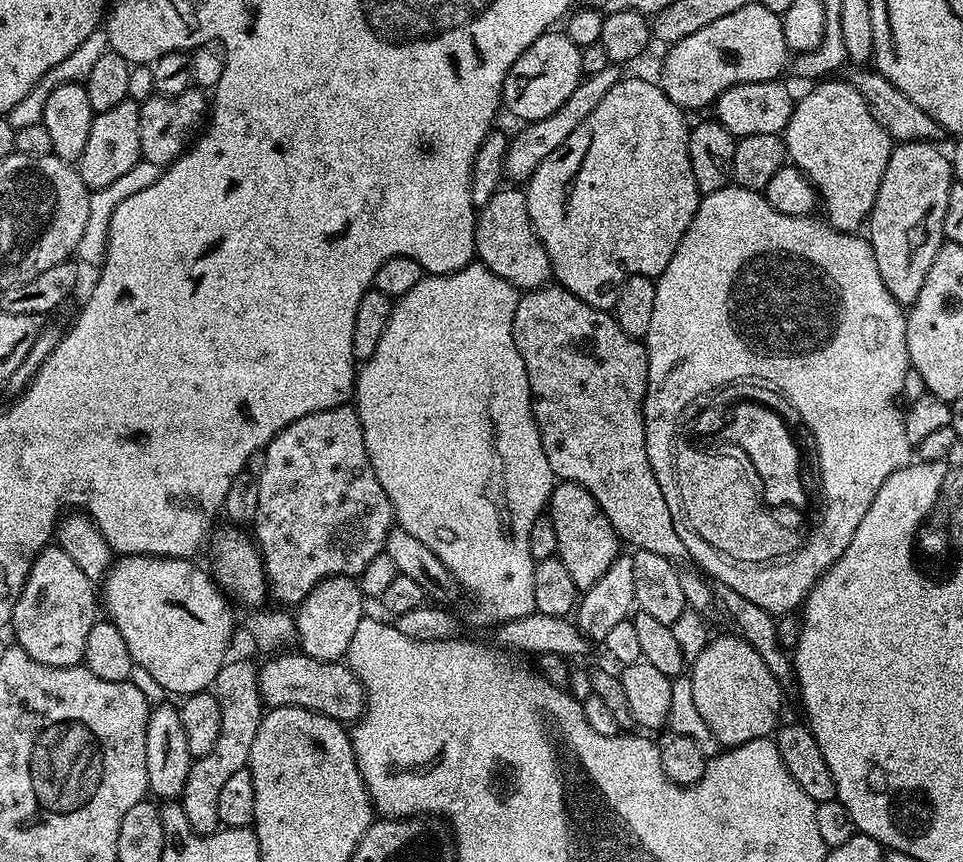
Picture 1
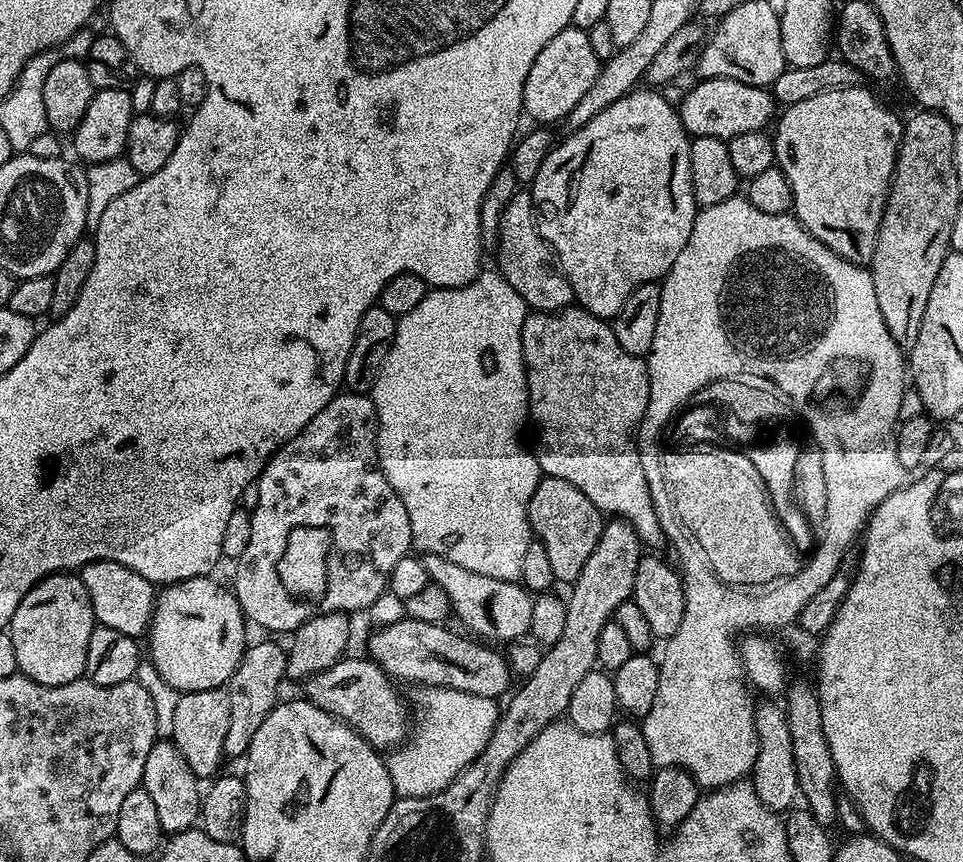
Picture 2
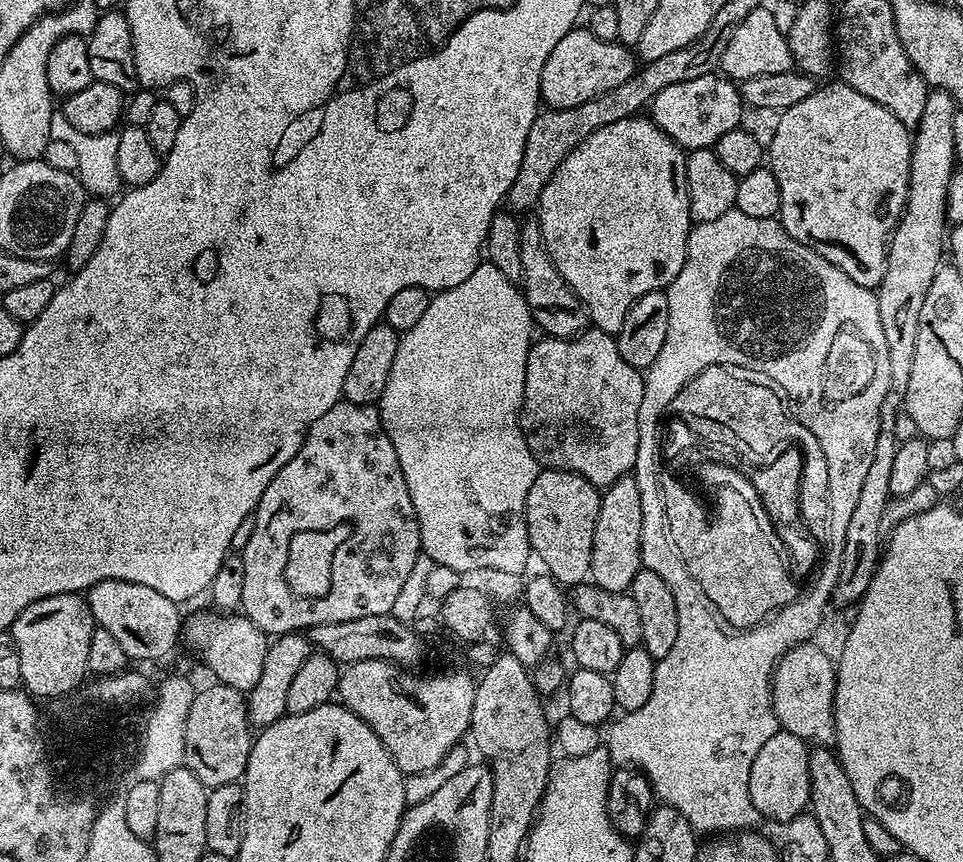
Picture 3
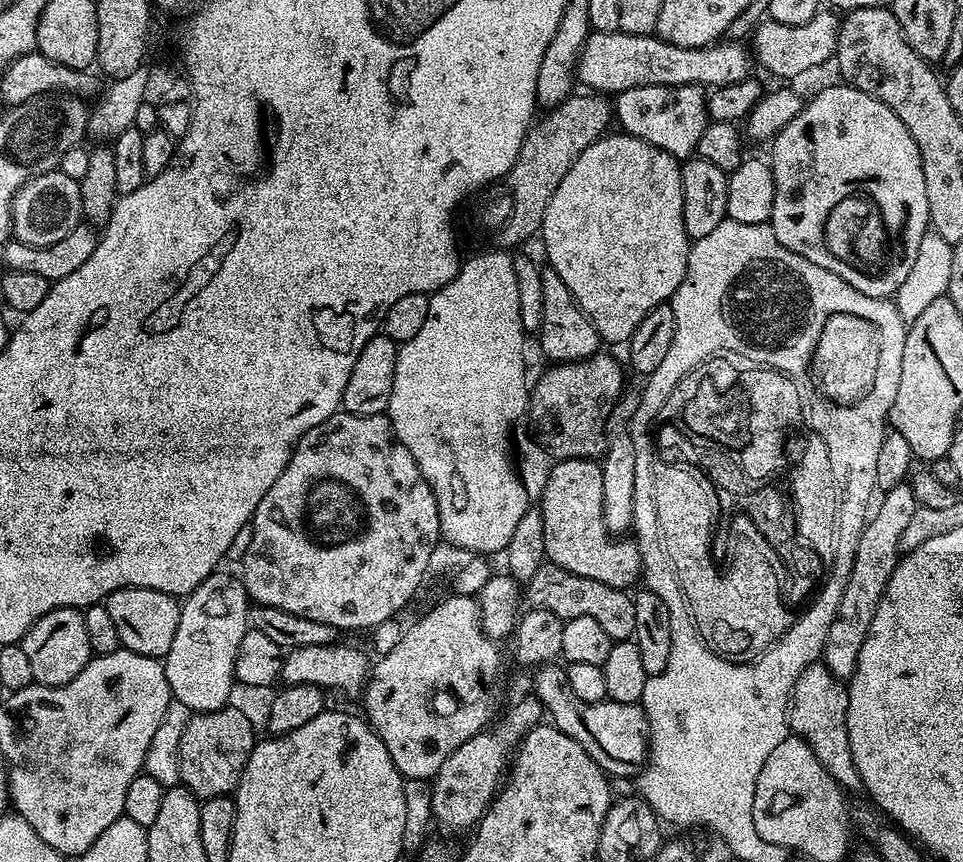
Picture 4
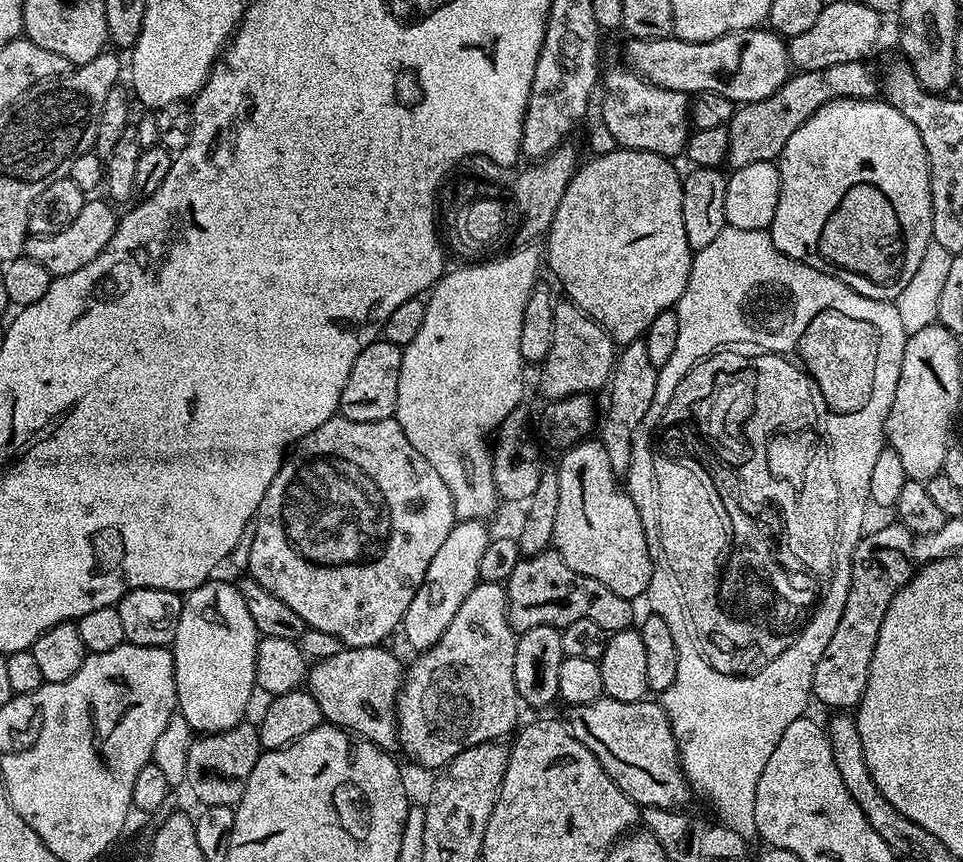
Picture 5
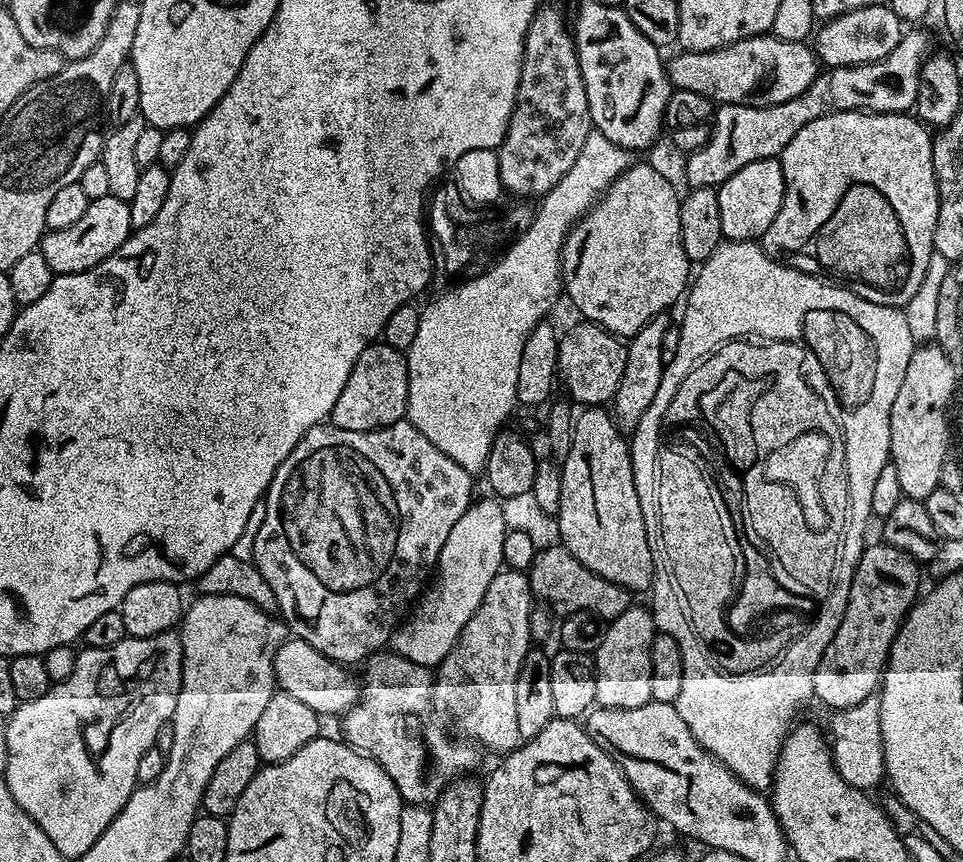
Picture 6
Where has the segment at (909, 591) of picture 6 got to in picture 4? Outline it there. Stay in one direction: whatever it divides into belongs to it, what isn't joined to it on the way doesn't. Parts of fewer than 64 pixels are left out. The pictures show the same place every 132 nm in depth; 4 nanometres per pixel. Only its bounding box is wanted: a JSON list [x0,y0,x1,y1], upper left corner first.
[822,482,918,682]

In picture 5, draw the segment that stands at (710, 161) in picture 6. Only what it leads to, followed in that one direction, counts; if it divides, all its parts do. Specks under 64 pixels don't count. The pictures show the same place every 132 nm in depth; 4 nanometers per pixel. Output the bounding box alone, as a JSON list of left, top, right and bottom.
[727,62,878,168]

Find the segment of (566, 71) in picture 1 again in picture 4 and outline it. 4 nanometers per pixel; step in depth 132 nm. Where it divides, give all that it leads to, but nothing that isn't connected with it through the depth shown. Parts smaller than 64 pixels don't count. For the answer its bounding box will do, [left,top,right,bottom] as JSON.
[575,31,750,94]

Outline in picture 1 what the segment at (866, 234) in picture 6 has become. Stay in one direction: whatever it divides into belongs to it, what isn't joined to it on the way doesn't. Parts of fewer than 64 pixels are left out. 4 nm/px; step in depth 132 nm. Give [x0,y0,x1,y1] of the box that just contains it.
[783,78,894,233]

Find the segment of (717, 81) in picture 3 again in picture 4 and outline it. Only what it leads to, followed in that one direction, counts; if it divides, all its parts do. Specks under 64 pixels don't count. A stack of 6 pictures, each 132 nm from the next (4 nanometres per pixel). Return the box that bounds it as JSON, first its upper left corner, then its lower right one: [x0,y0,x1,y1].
[614,85,710,158]

